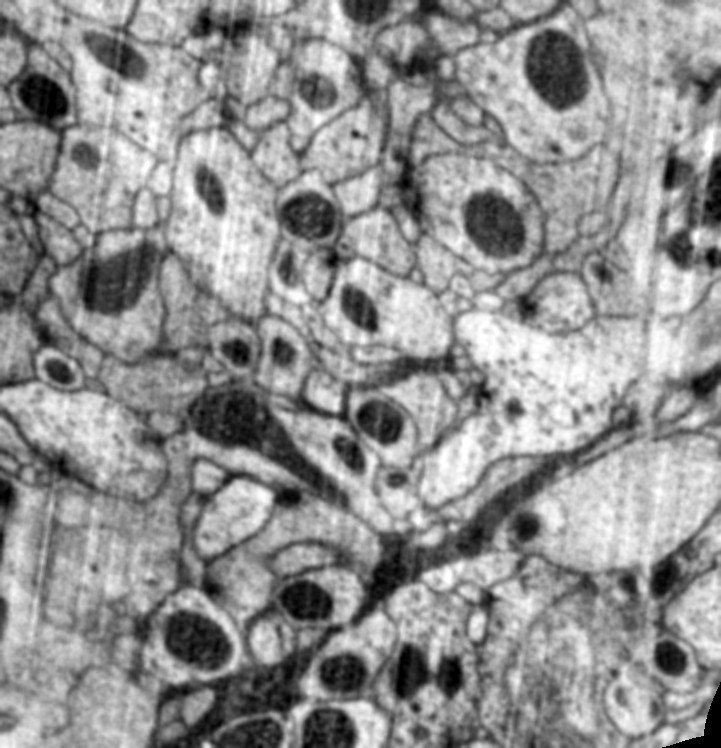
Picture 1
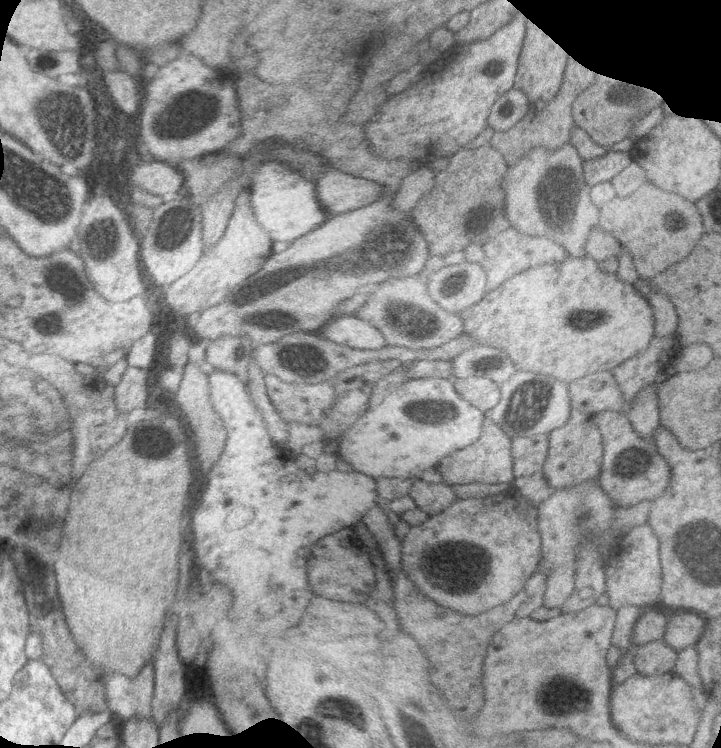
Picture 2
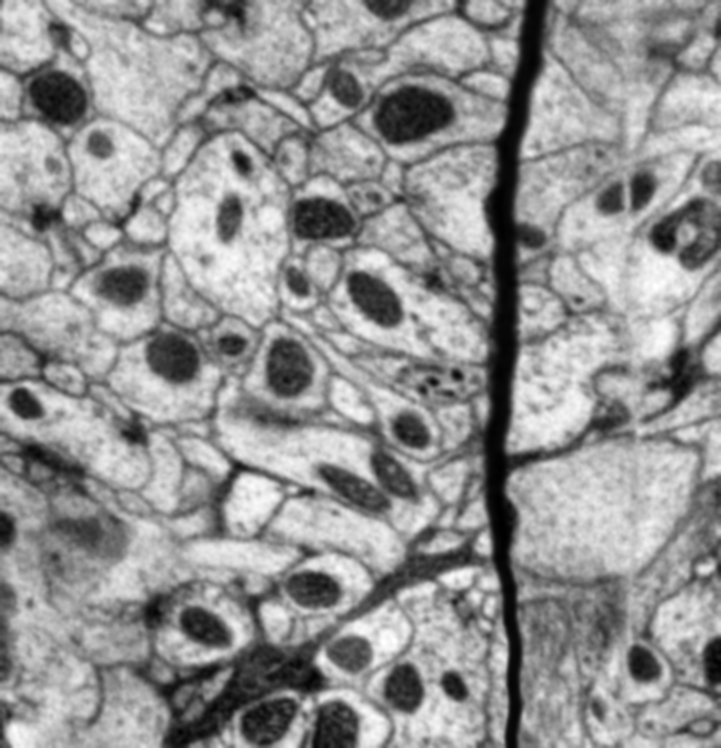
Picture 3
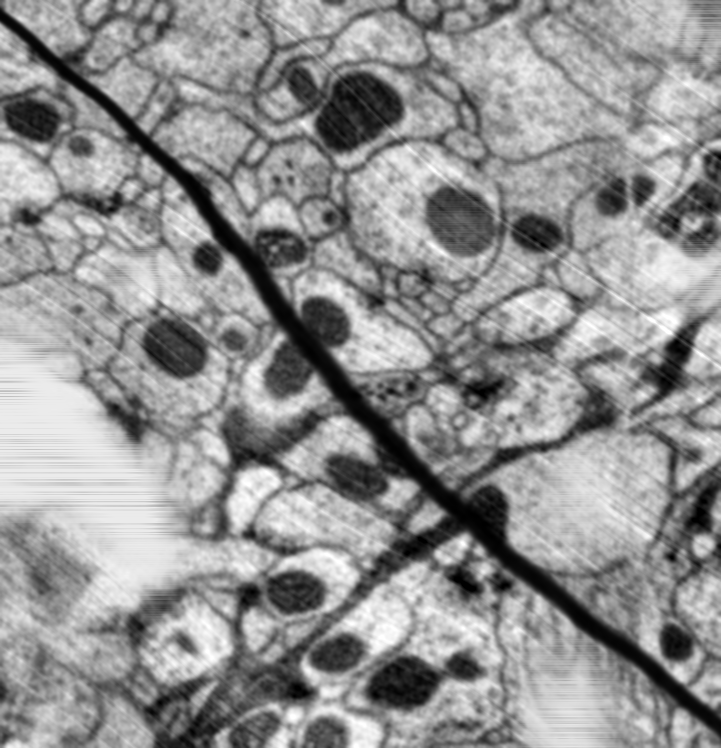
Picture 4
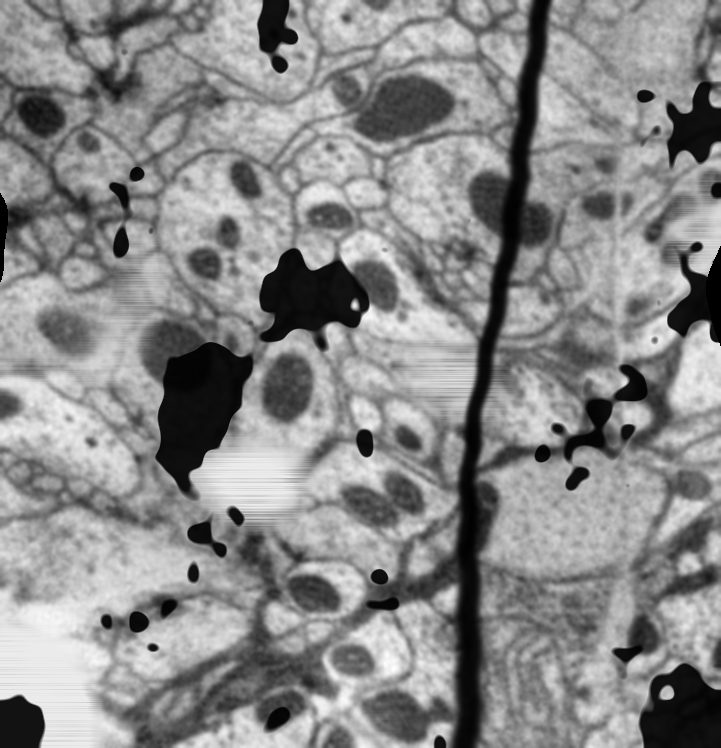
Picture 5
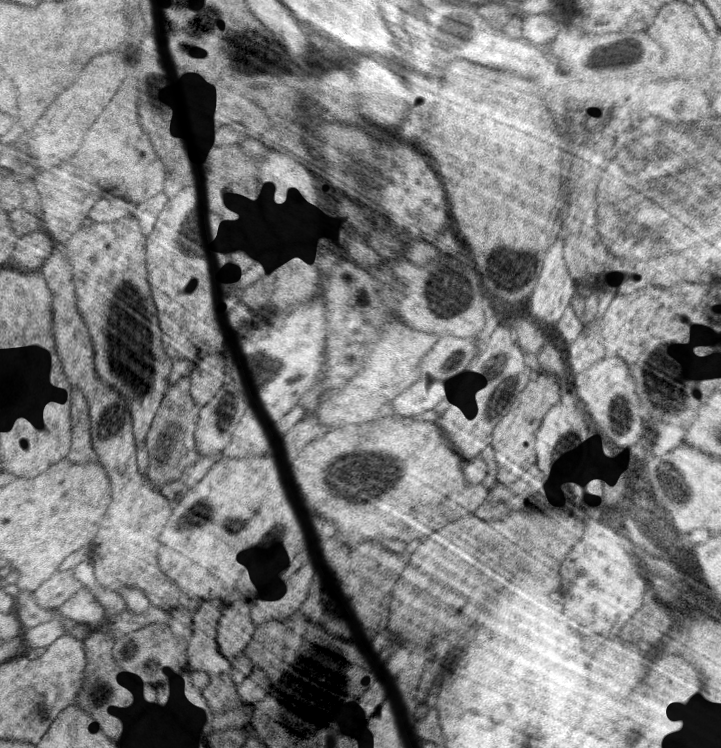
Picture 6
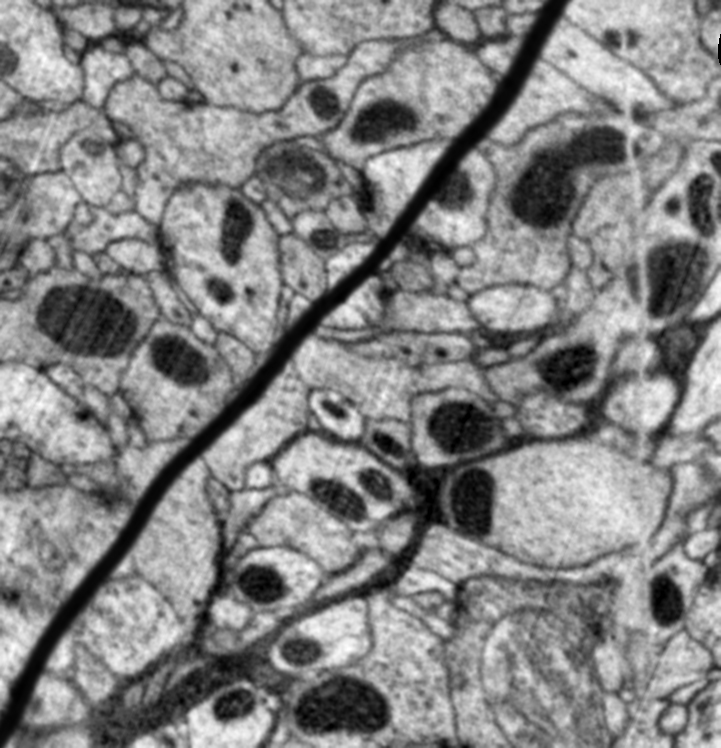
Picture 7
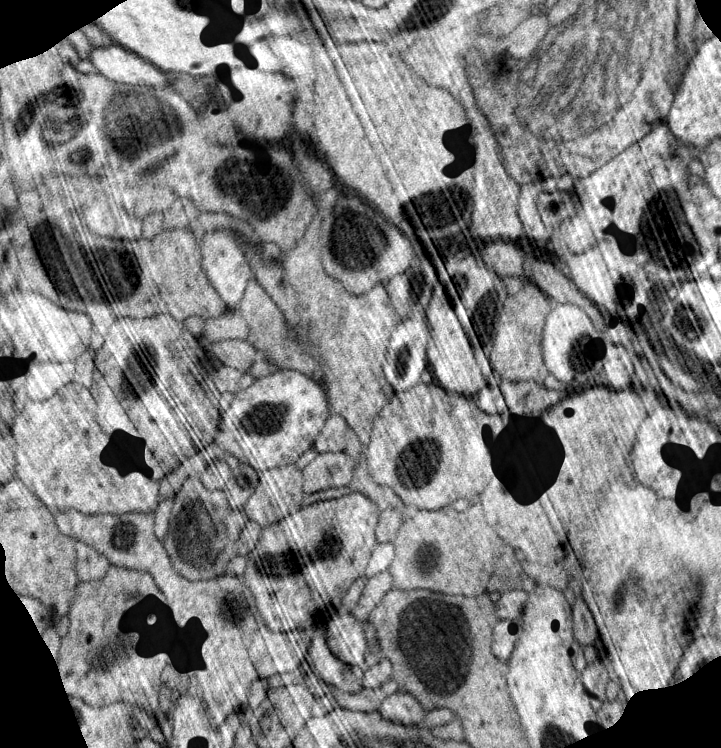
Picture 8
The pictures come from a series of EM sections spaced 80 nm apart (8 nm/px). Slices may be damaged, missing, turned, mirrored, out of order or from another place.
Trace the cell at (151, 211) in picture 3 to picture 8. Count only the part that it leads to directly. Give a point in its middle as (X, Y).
(347, 636)

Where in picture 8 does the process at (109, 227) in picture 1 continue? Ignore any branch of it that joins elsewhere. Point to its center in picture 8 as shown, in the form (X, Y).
(275, 722)

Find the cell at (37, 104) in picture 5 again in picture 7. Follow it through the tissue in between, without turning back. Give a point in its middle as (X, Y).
(31, 144)

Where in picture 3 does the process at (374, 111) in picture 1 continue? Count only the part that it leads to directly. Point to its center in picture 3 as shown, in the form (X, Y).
(349, 155)

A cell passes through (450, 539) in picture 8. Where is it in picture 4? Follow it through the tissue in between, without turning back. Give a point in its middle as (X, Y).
(166, 364)

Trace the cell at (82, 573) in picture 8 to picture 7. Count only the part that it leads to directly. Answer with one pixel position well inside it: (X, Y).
(309, 67)

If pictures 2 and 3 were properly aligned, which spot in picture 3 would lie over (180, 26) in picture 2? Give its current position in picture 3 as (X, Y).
(135, 674)

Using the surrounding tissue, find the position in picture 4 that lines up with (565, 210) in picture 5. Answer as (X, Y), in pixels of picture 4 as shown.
(577, 210)

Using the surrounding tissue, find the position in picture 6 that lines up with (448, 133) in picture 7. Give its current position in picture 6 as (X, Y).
(137, 265)

